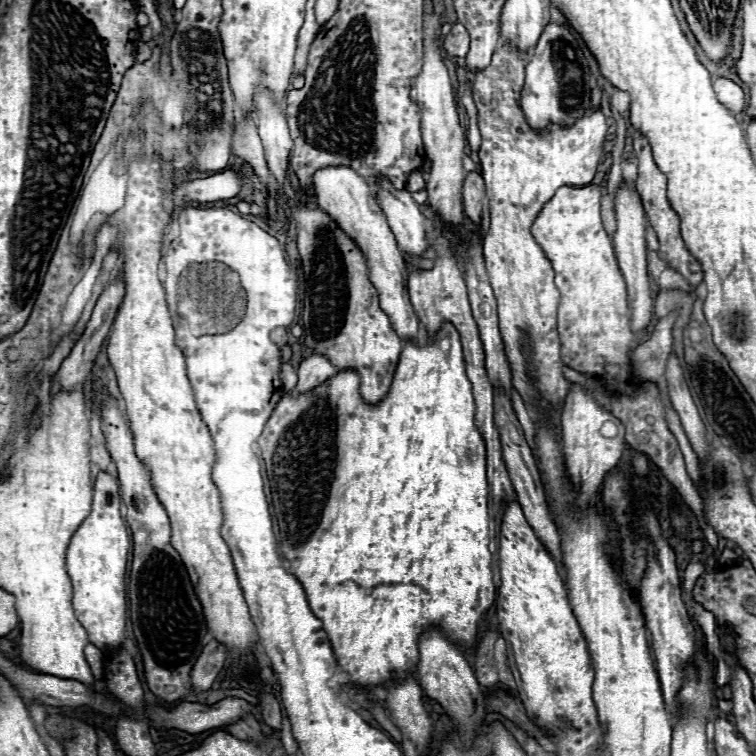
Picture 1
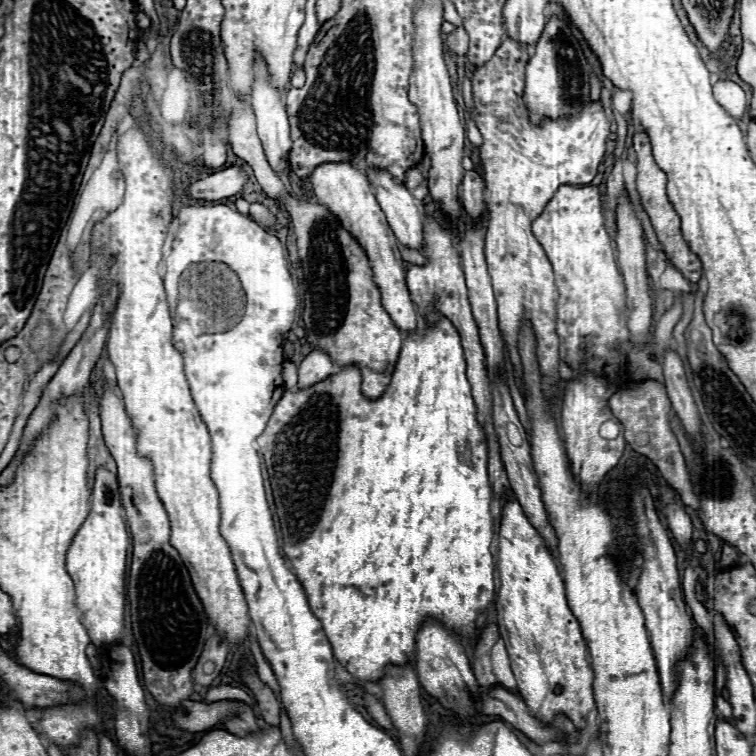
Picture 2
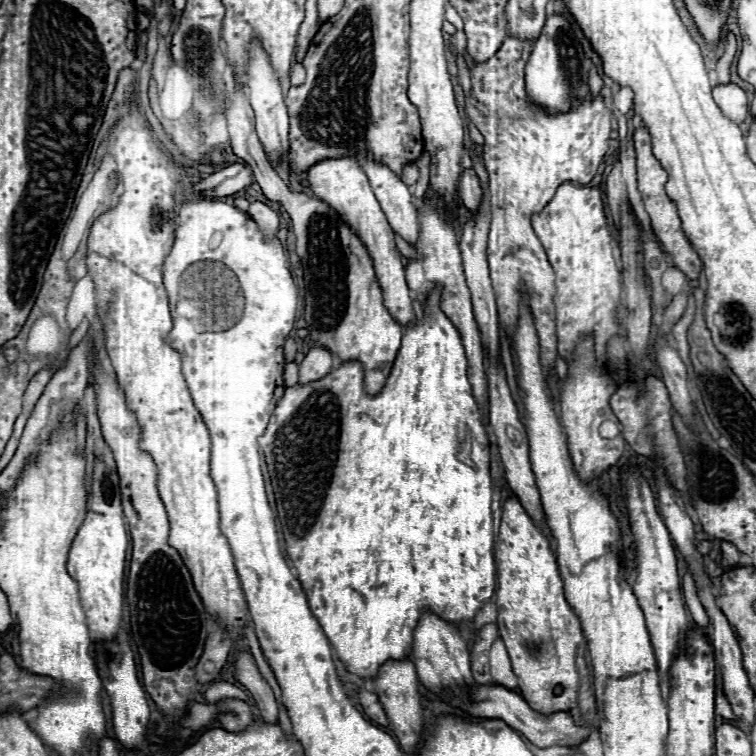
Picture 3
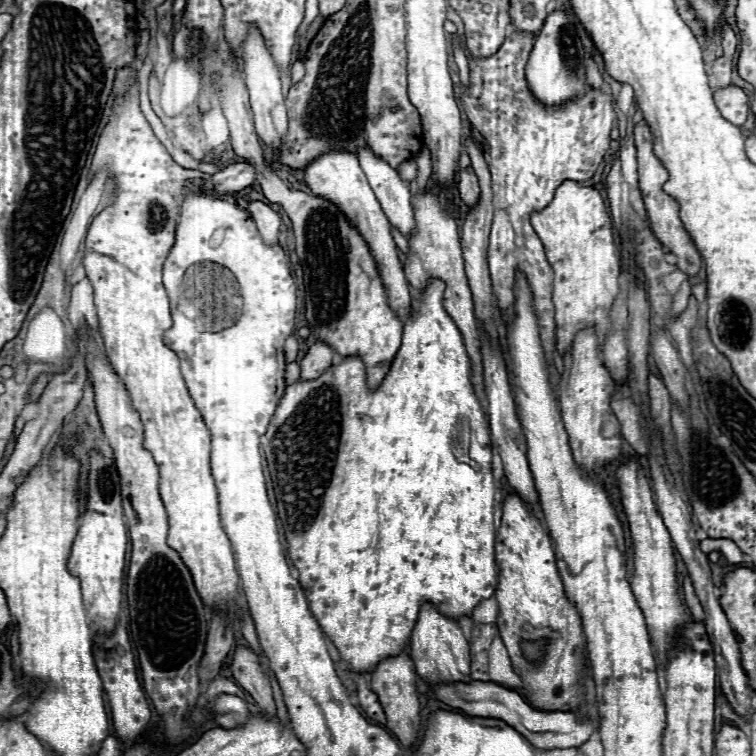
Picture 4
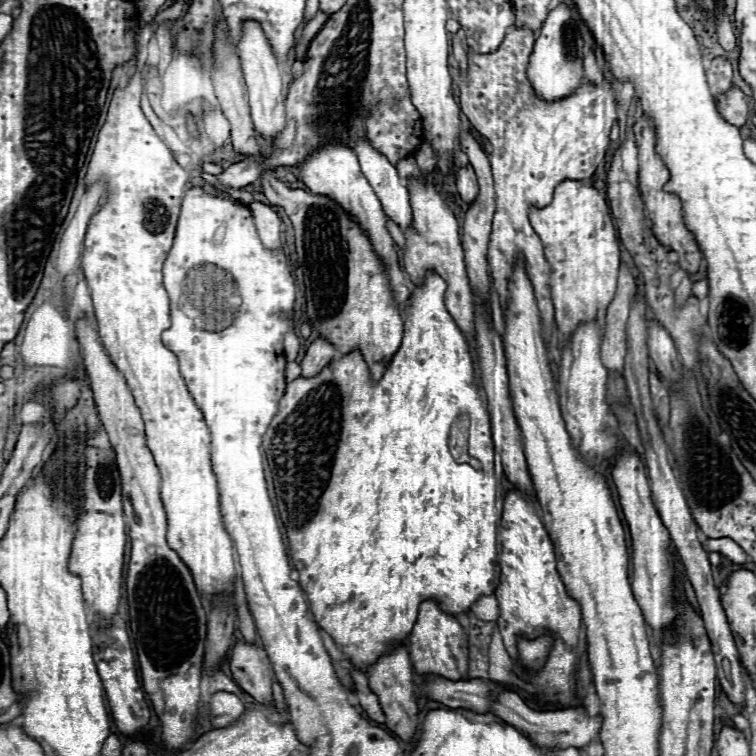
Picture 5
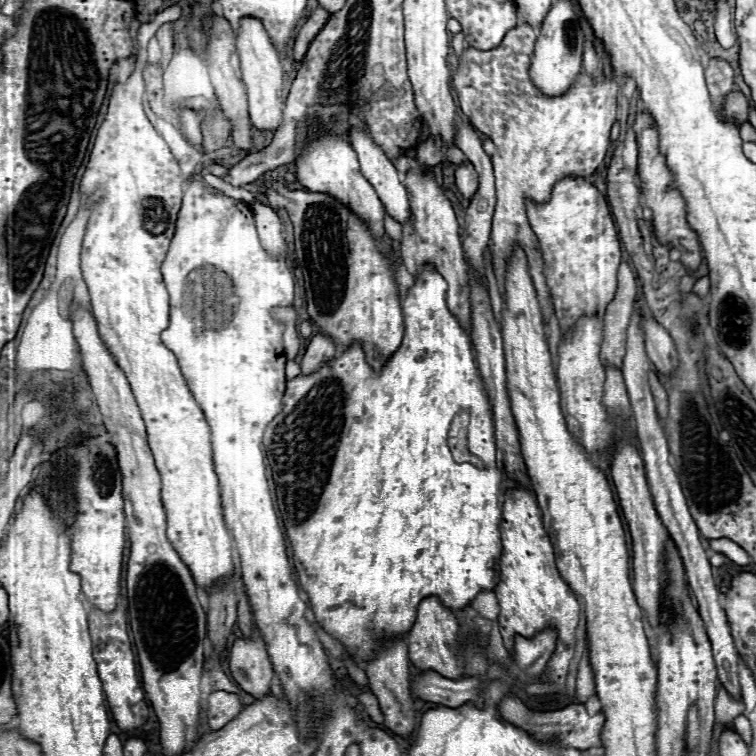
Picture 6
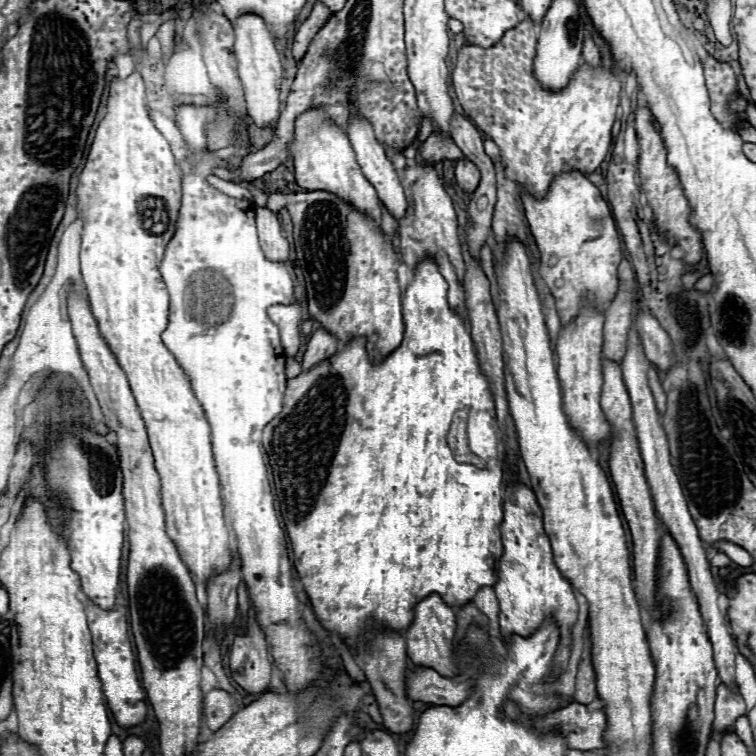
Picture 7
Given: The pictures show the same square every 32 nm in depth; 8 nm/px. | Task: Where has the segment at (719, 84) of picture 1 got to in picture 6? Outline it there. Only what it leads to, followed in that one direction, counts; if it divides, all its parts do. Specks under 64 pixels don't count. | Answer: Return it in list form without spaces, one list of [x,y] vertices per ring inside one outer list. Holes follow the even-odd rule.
[[[736,90],[736,92],[730,92],[726,96],[726,100],[724,100],[724,114],[732,122],[736,122],[740,126],[740,124],[744,124],[748,120],[748,106],[750,106],[748,98],[742,92]]]

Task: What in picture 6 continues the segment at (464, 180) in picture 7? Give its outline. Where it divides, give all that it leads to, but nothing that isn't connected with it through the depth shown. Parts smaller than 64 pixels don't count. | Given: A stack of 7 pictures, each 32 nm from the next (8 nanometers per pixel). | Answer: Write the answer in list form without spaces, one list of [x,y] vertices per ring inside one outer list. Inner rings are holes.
[[[470,162],[458,164],[456,168],[456,186],[464,198],[472,198],[478,190],[478,174]]]

